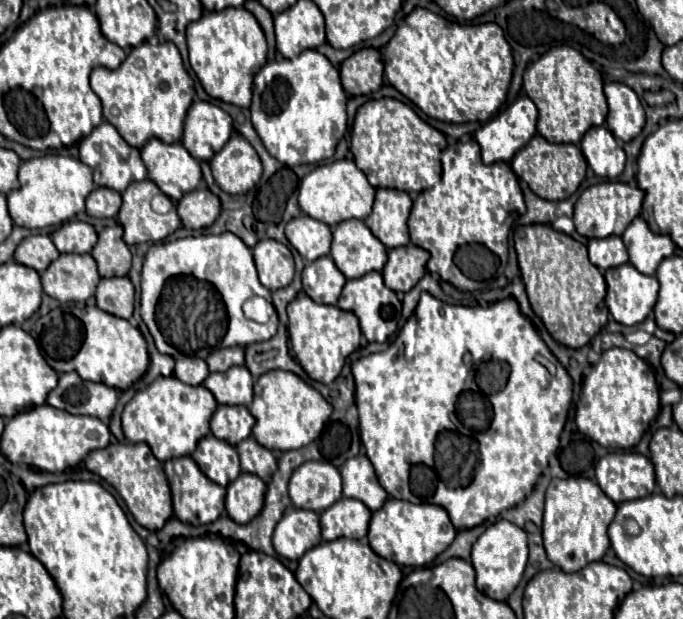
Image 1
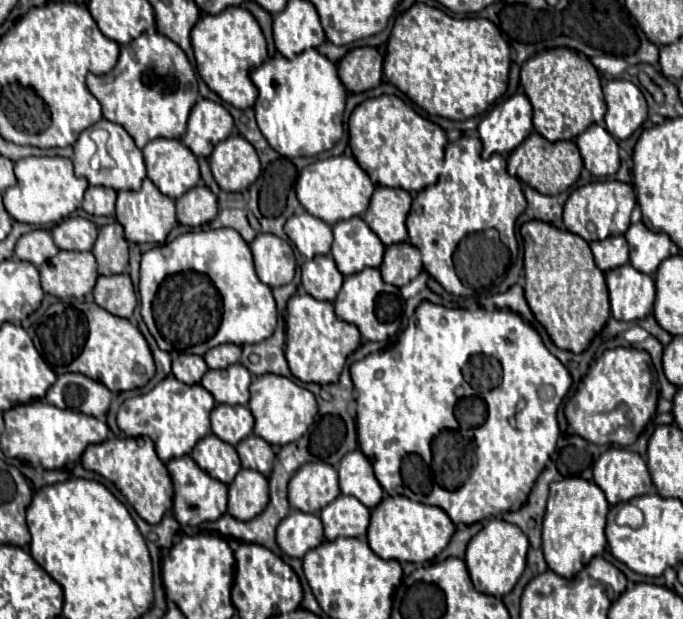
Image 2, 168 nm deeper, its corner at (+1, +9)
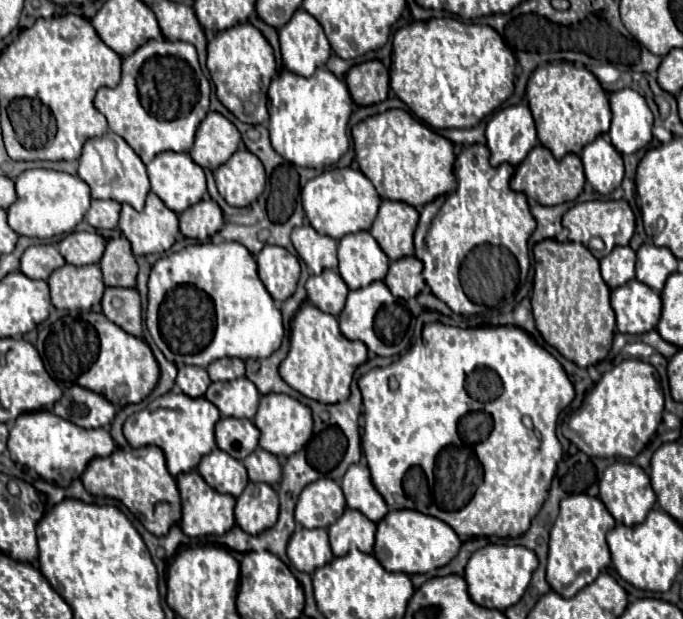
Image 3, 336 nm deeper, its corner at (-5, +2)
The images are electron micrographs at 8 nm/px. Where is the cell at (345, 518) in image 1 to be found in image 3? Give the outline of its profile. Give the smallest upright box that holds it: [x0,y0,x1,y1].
[329,509,375,557]

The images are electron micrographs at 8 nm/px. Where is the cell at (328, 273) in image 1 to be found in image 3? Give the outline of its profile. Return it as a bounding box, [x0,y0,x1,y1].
[305,269,349,315]

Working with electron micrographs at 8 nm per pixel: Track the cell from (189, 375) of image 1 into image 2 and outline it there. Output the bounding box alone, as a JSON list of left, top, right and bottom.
[173,354,209,384]

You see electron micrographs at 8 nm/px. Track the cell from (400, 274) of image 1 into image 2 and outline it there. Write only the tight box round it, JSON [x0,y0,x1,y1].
[379,242,423,288]

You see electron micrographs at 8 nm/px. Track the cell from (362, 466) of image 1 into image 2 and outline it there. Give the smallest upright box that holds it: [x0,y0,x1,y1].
[337,450,383,510]

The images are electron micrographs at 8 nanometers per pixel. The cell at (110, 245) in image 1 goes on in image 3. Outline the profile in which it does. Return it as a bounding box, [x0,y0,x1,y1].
[99,235,137,287]

